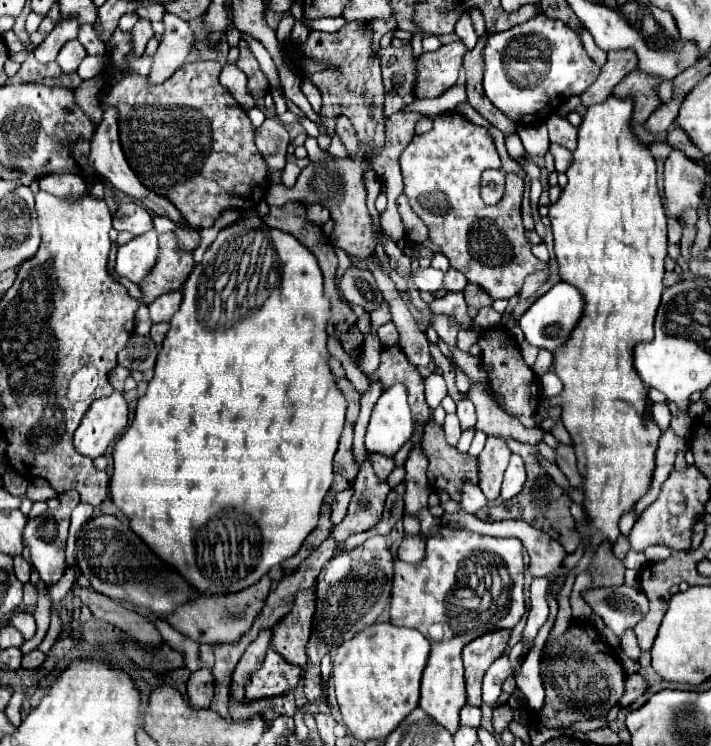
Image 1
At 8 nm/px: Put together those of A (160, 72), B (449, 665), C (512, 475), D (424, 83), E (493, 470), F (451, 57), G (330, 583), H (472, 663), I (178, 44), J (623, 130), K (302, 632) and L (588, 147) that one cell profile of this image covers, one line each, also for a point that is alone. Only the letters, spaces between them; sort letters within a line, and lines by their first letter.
A I
B
C
D F
E
G
H
J L
K

